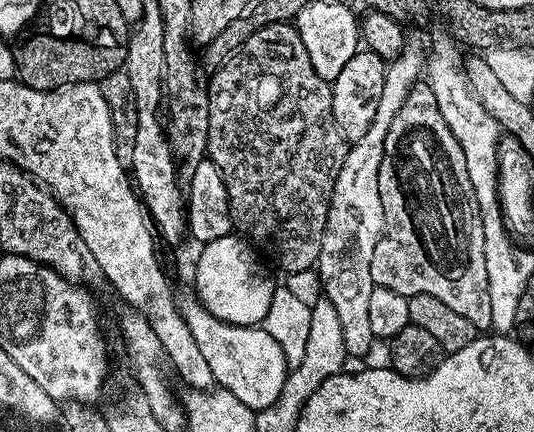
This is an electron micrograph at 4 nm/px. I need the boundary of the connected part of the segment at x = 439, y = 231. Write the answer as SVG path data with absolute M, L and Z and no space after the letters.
M415 85L408 93L404 105L400 105L400 113L396 113L392 121L392 129L388 129L388 137L384 141L384 157L380 161L378 184L380 205L384 205L386 229L372 253L372 281L375 287L392 289L407 297L428 293L428 297L436 297L439 301L444 301L444 305L456 309L456 313L464 313L464 317L468 317L468 321L472 321L476 329L489 328L492 319L492 301L488 298L488 268L484 261L484 225L480 225L480 205L476 205L476 193L472 193L468 165L464 163L464 149L460 149L460 141L456 141L452 129L448 129L448 121L444 121L444 113L436 103L436 93L432 93L429 85Z

